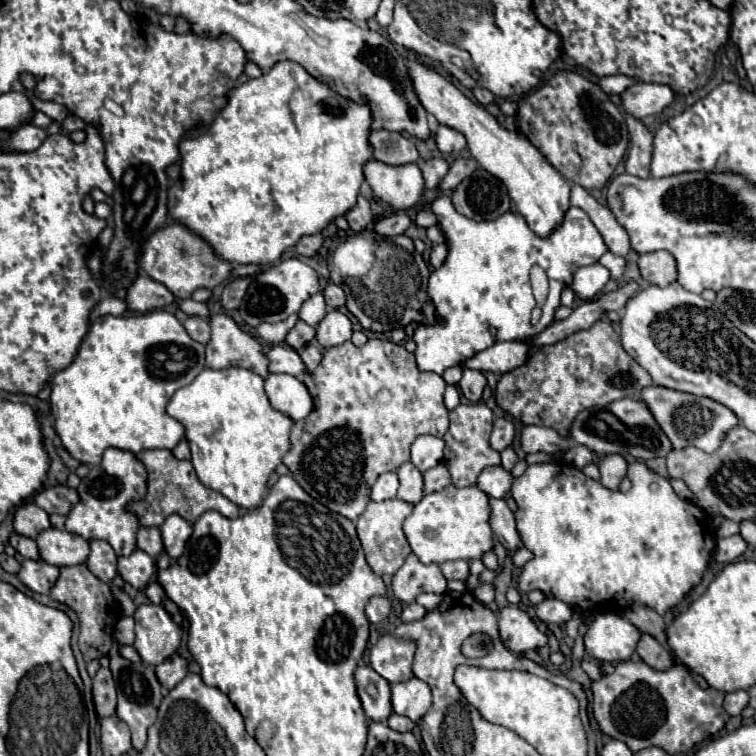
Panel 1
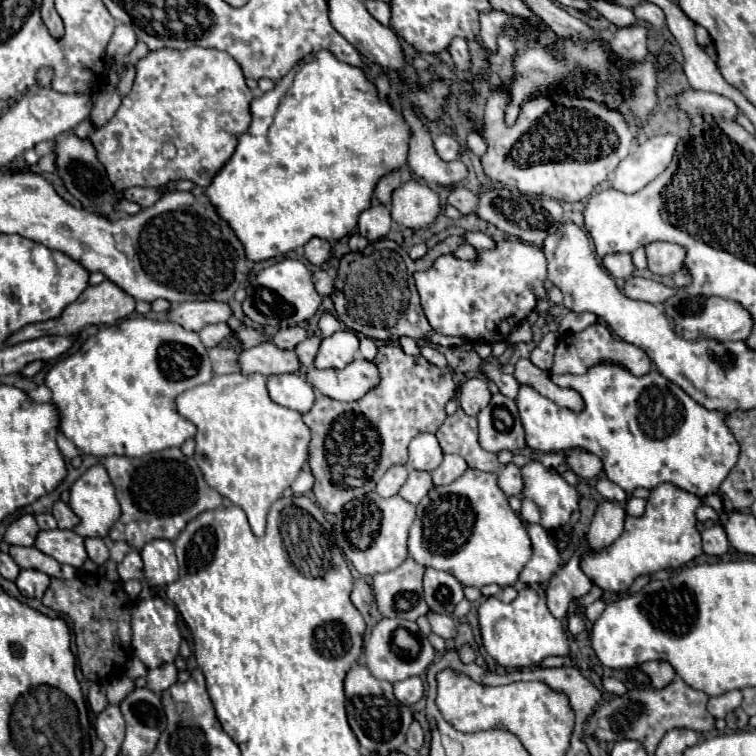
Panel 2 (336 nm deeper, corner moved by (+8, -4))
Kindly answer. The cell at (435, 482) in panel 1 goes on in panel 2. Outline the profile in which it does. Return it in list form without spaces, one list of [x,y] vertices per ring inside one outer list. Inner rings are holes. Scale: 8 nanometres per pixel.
[[[447,454],[441,462],[441,466],[437,470],[431,472],[433,476],[433,484],[435,486],[445,486],[449,482],[455,482],[463,472],[467,470],[467,462],[457,456],[457,454]]]

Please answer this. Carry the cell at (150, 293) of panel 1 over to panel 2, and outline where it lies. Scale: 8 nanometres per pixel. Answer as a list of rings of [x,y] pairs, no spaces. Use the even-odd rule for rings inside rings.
[[[103,280],[101,284],[97,286],[87,286],[83,290],[83,294],[73,302],[69,304],[59,318],[53,318],[53,320],[45,320],[45,322],[37,322],[37,324],[29,324],[25,328],[21,328],[19,332],[11,334],[3,346],[13,346],[13,344],[19,344],[19,342],[27,342],[27,340],[35,340],[35,338],[41,338],[41,336],[49,336],[49,334],[59,334],[59,336],[69,336],[77,330],[83,330],[85,326],[91,326],[91,324],[115,324],[127,316],[131,316],[135,312],[135,298],[131,298],[129,294],[125,294],[117,284],[113,284],[111,280]]]

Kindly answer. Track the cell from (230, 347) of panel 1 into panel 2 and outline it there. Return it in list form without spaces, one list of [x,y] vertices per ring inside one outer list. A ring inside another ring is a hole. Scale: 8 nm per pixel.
[[[265,342],[261,346],[243,350],[239,354],[239,364],[245,374],[259,372],[263,376],[297,372],[301,368],[295,350],[281,350],[273,342]]]

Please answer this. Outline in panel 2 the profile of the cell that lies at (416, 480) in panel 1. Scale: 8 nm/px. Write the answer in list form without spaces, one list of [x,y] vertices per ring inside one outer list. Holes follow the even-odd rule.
[[[411,470],[407,482],[399,490],[399,496],[405,498],[411,504],[417,504],[417,502],[421,502],[421,498],[425,498],[425,494],[431,488],[433,488],[433,482],[431,482],[431,474],[429,472]]]

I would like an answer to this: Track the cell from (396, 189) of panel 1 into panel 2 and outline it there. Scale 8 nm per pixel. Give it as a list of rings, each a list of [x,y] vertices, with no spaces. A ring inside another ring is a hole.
[[[409,180],[393,192],[391,216],[399,226],[419,230],[431,226],[441,214],[439,196],[423,182]]]

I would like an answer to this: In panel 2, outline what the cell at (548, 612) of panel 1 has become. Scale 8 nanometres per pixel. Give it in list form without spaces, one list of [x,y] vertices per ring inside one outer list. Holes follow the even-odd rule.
[[[583,542],[579,546],[579,550],[573,554],[573,558],[555,574],[555,578],[547,584],[545,596],[547,596],[547,606],[551,610],[551,614],[559,620],[565,618],[567,614],[567,606],[573,598],[577,596],[585,596],[591,590],[591,580],[583,574],[583,570],[579,568],[579,554],[587,548],[587,544]]]

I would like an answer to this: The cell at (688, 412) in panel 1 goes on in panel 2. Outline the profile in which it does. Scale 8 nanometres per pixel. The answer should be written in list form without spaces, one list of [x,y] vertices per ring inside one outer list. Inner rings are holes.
[[[599,362],[591,366],[585,374],[551,374],[549,378],[557,386],[569,386],[583,396],[585,410],[571,412],[567,408],[557,406],[549,398],[541,396],[533,386],[519,386],[519,394],[515,398],[519,416],[525,428],[525,440],[531,450],[537,452],[561,452],[569,448],[581,448],[587,452],[597,454],[605,464],[605,474],[611,482],[619,484],[627,494],[635,488],[653,490],[659,484],[671,482],[699,498],[707,494],[715,494],[731,472],[739,458],[739,444],[727,426],[727,412],[707,410],[705,406],[697,404],[691,396],[687,396],[677,384],[663,378],[657,368],[651,368],[645,376],[633,376],[625,366],[617,362]]]

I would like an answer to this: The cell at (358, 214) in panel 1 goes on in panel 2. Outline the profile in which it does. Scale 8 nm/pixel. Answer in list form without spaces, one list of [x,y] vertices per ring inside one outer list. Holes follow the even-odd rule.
[[[379,204],[375,208],[365,210],[359,216],[359,234],[365,236],[369,242],[375,242],[377,238],[385,238],[391,228],[391,212],[387,206]]]

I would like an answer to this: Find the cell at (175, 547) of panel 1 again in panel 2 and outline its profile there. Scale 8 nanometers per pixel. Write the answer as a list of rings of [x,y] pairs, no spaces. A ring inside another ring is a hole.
[[[151,540],[143,550],[143,572],[151,588],[167,586],[179,578],[179,566],[175,560],[173,544],[169,540]]]

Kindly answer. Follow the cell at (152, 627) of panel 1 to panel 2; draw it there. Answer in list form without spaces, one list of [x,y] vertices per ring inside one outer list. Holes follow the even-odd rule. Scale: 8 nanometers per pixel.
[[[153,596],[149,600],[139,600],[133,608],[133,618],[131,618],[131,628],[133,628],[133,650],[135,656],[147,666],[147,668],[157,668],[165,662],[173,662],[179,654],[179,644],[181,644],[181,628],[179,628],[179,614],[173,604],[165,602],[159,596]]]

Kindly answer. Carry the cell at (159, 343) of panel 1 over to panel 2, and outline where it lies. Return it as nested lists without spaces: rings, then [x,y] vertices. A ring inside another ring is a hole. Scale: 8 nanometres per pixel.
[[[133,316],[133,318],[125,318],[121,320],[119,324],[113,324],[113,326],[105,326],[103,330],[99,330],[99,334],[91,336],[75,354],[59,360],[45,376],[45,386],[51,390],[53,394],[53,404],[57,406],[59,410],[59,416],[61,416],[61,432],[83,452],[87,454],[93,454],[93,456],[145,456],[149,452],[157,452],[157,450],[165,450],[165,448],[173,448],[173,446],[181,446],[187,438],[193,438],[195,436],[195,424],[189,422],[187,418],[183,418],[177,408],[175,408],[175,398],[179,394],[183,394],[185,390],[189,388],[195,388],[199,384],[205,384],[213,378],[213,370],[211,370],[211,362],[209,362],[209,356],[207,356],[207,350],[205,346],[201,344],[199,340],[199,334],[197,332],[187,332],[183,330],[179,324],[175,322],[157,322],[157,320],[149,320],[149,318],[143,318],[143,316]]]

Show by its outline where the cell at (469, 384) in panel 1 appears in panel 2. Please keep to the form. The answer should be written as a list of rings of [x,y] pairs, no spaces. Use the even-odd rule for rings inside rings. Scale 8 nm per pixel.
[[[471,378],[461,386],[459,392],[459,406],[465,414],[477,416],[491,400],[491,392],[487,388],[485,378]]]

